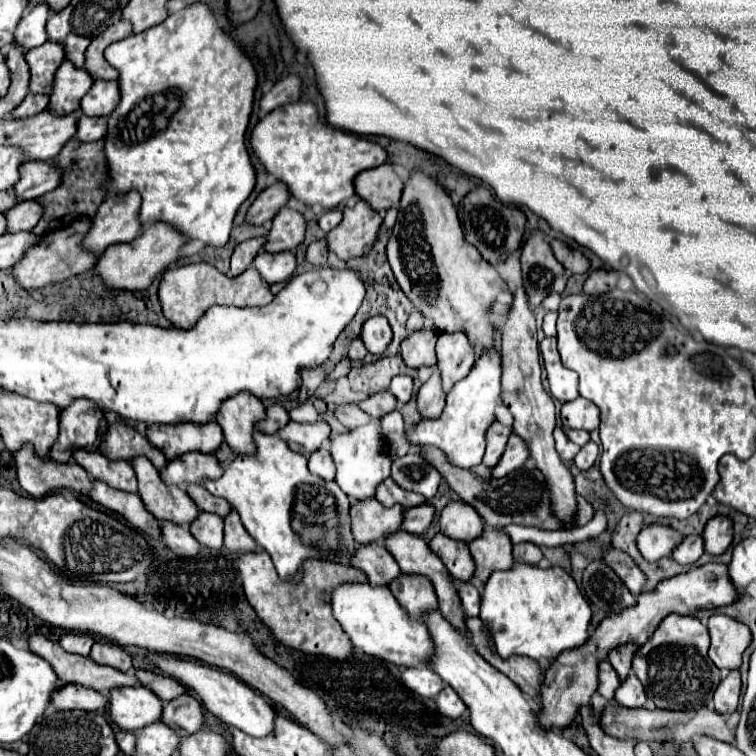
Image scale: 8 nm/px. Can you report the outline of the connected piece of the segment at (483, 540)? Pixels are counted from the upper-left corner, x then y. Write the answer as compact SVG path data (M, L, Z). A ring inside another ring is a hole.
M486 526L484 532L476 540L472 540L468 546L476 560L474 576L478 576L482 582L486 582L492 572L506 570L510 568L510 564L514 564L512 542L504 530L492 530Z

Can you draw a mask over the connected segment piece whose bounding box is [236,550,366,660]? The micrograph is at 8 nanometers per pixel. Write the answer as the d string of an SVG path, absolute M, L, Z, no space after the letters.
M266 550L240 554L236 566L240 572L242 588L248 602L256 610L258 618L274 632L274 636L280 642L284 642L290 648L302 650L306 654L322 654L322 656L340 658L340 660L350 656L352 644L350 644L350 638L344 634L342 626L338 624L338 620L332 616L330 592L342 582L364 582L366 574L346 564L308 558L304 560L302 580L296 584L288 584L286 580L276 576L274 564L272 560L268 560Z

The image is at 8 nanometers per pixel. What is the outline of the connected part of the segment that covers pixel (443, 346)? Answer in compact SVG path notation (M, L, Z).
M464 332L440 334L436 354L438 354L438 368L442 372L442 386L446 392L454 386L454 382L462 380L470 372L476 360L476 348L472 346L472 342Z

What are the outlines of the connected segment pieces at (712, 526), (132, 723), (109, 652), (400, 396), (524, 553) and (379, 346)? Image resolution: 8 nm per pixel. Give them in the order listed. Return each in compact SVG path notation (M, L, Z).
M714 516L712 520L708 520L704 532L704 550L708 554L724 554L724 550L732 544L732 536L734 536L734 528L732 528L732 520L728 516Z
M144 686L118 688L110 692L110 714L122 730L142 730L146 724L154 724L162 718L164 700L154 696Z
M100 640L92 646L92 652L90 652L90 658L98 664L106 664L106 666L112 666L112 668L118 668L122 672L130 670L132 668L132 656L122 650L118 644L114 646L114 642L110 640Z
M396 376L396 378L392 378L390 392L396 396L396 400L400 404L406 404L410 400L410 396L412 396L412 378L410 376Z
M520 542L514 546L514 560L526 560L526 564L540 564L542 550L532 542Z
M374 316L366 320L360 332L360 338L370 354L382 354L392 340L392 330L388 320L384 316Z

